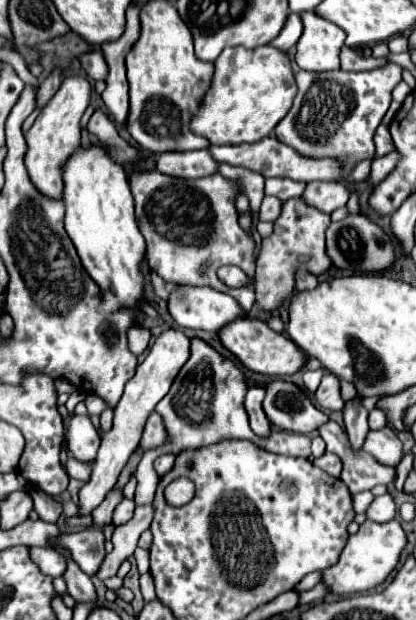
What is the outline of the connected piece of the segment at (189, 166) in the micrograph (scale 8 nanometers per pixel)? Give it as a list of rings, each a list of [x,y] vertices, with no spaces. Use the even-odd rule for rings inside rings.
[[[209,150],[195,152],[167,152],[155,162],[155,168],[173,178],[205,178],[217,172],[219,162],[211,158]]]

